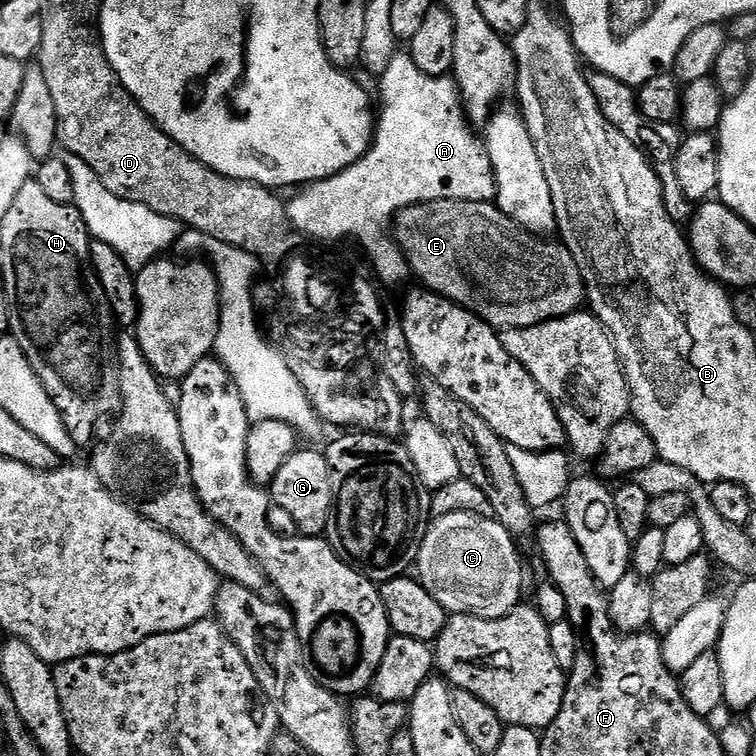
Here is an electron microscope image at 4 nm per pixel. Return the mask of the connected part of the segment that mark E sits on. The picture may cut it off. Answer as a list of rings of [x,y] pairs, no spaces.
[[[435,200],[429,204],[415,204],[409,208],[403,208],[401,212],[396,213],[394,225],[396,224],[396,233],[394,239],[404,252],[404,257],[408,259],[408,266],[411,273],[421,280],[423,287],[427,291],[452,301],[453,304],[462,306],[467,312],[473,312],[479,320],[484,320],[491,324],[497,330],[505,328],[529,328],[535,324],[541,324],[547,320],[557,320],[563,316],[569,316],[572,312],[579,312],[586,304],[586,289],[584,279],[578,270],[578,262],[570,254],[570,250],[565,248],[563,243],[555,242],[548,238],[533,236],[522,226],[516,225],[506,216],[495,203],[492,202],[470,202],[469,200]]]

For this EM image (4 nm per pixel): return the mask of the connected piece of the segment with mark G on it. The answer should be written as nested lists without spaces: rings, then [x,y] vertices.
[[[320,450],[293,452],[270,485],[270,500],[297,524],[299,531],[306,536],[323,537],[328,527],[328,513],[332,507],[332,471],[327,455]]]

